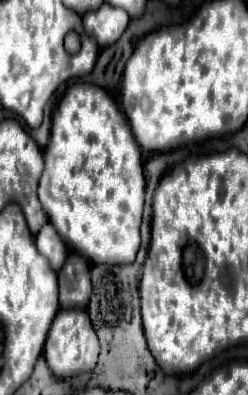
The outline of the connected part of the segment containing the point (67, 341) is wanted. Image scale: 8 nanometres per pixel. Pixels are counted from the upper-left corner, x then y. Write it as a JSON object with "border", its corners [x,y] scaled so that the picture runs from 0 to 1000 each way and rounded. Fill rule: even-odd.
{"border":[[[246,782],[230,792],[230,803],[214,808],[206,833],[198,833],[173,899],[181,899],[206,939],[238,959],[270,959],[270,954],[294,954],[310,944],[367,939],[391,919],[399,863],[391,863],[391,848],[383,848],[383,833],[359,813],[351,787],[335,787],[335,782]]]}

